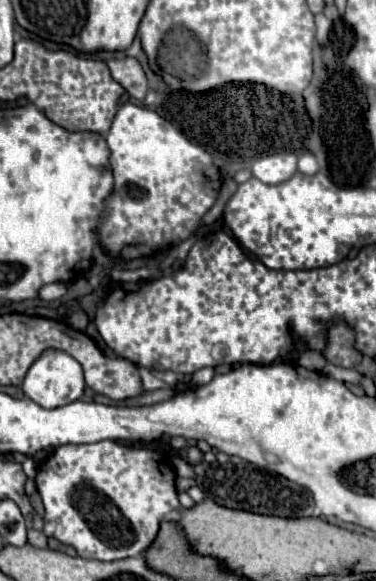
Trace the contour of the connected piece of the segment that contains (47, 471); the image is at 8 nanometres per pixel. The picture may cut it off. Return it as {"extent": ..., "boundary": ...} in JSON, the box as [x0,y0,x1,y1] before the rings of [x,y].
{"extent":[35,440,181,562],"boundary":[[[115,440],[59,446],[55,454],[39,468],[35,482],[45,506],[43,532],[63,544],[73,546],[81,558],[111,562],[139,556],[153,544],[161,518],[181,508],[175,488],[175,472],[163,462],[163,456],[151,448],[137,448]]]}

